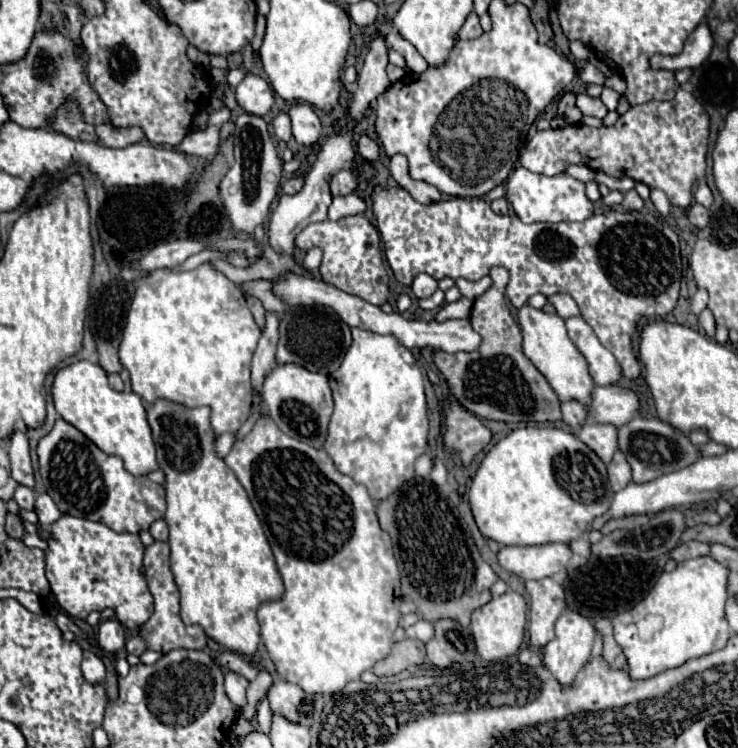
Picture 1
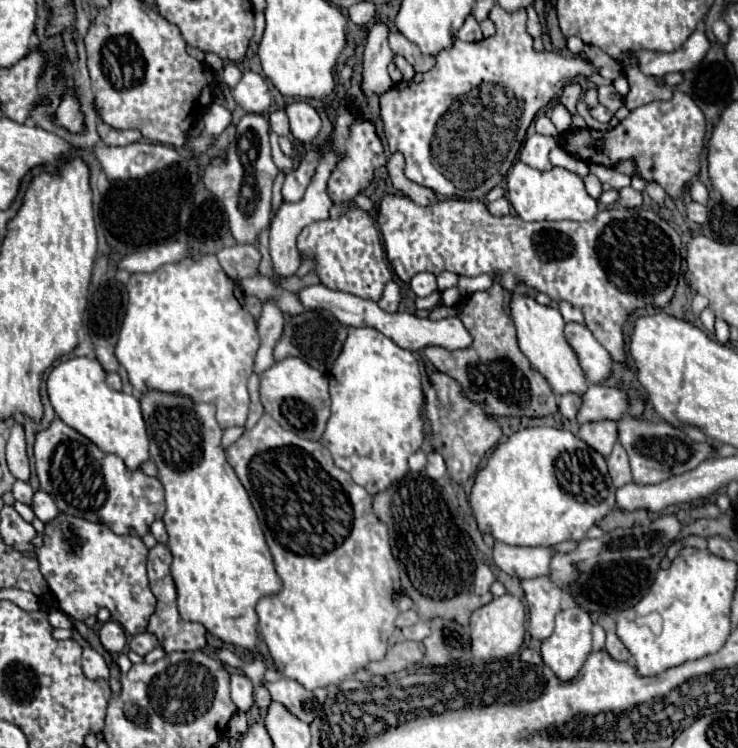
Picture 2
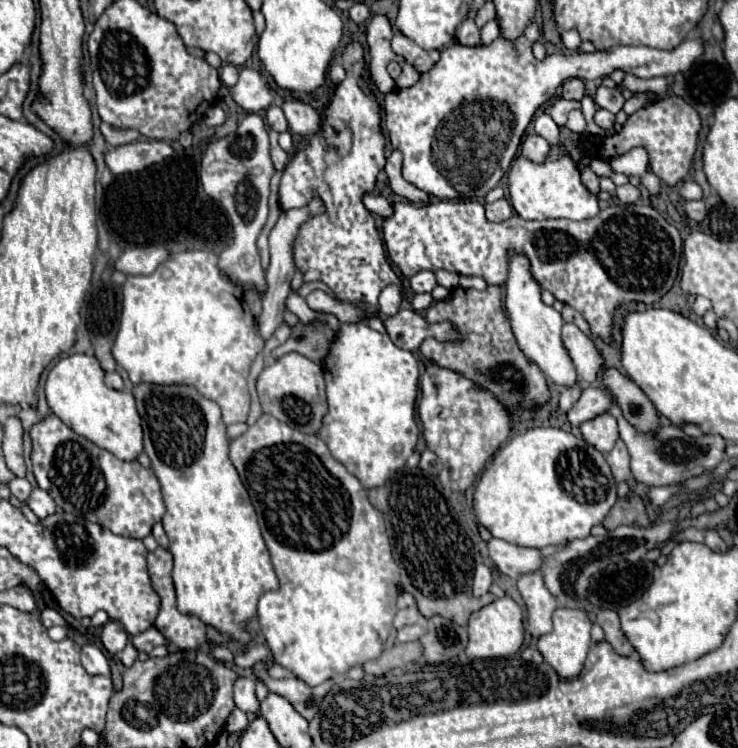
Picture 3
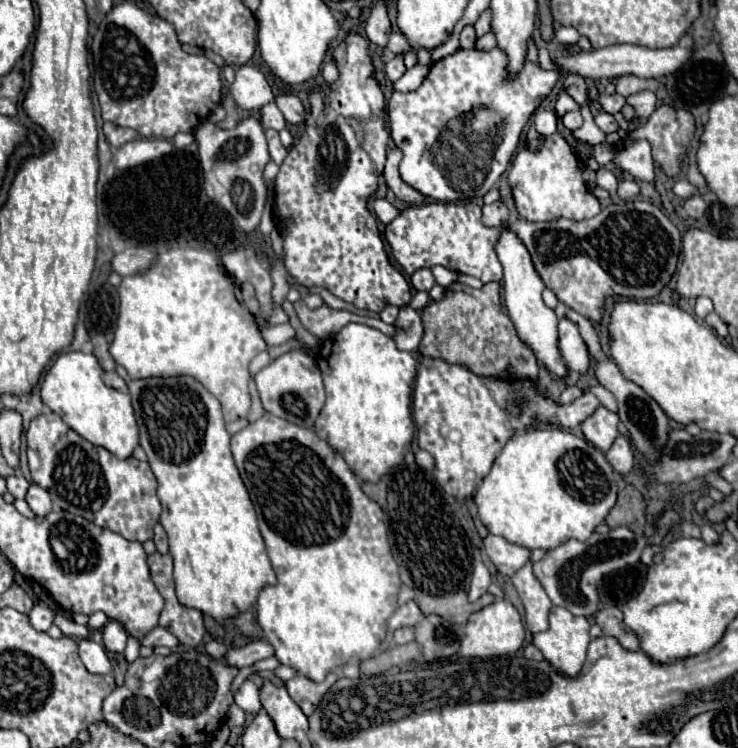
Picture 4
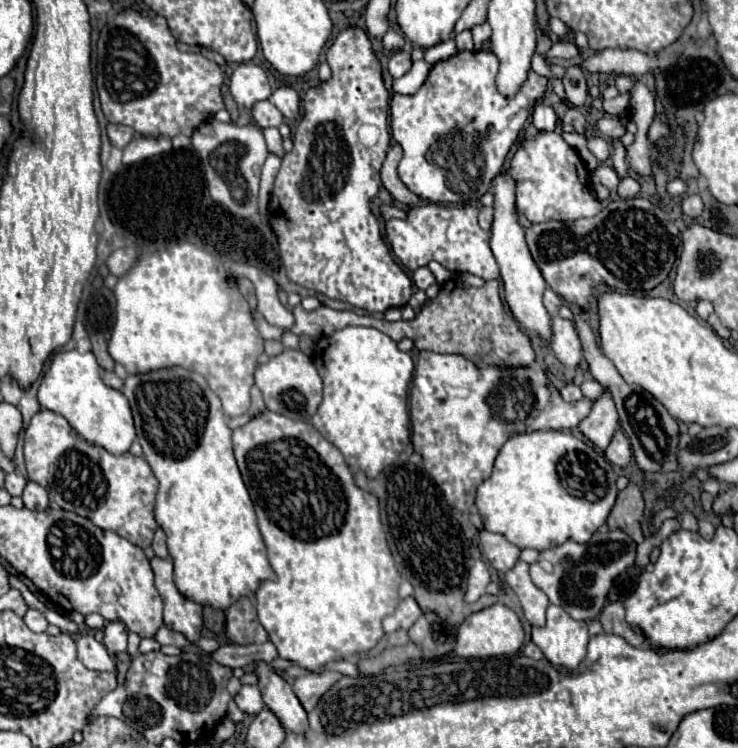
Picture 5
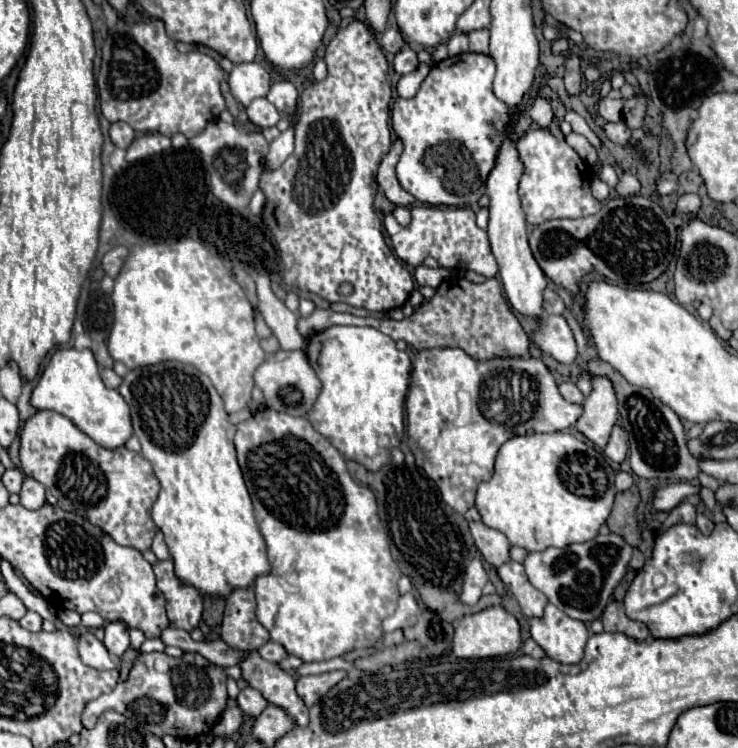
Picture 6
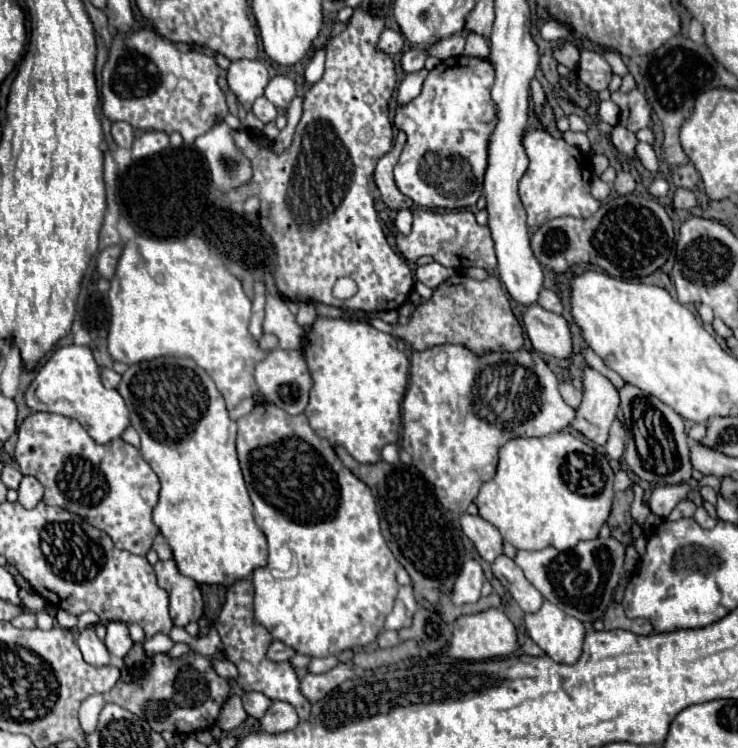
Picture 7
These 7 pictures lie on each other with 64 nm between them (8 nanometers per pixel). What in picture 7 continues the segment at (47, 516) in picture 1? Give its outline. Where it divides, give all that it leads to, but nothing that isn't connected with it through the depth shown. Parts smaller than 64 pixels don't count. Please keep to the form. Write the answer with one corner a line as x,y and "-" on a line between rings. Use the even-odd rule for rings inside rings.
24,476
22,478
20,488
18,488
18,502
24,508
36,506
42,500
42,494
44,494
44,488
42,488
42,484
34,476

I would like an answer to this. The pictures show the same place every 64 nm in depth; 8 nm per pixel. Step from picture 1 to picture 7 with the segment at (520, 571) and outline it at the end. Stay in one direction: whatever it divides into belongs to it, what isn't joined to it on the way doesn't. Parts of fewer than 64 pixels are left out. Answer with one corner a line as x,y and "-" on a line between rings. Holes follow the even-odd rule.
462,514
460,524
464,534
472,540
476,546
478,554
486,560
492,562
496,556
502,554
502,536
500,532
482,516
472,516
472,514

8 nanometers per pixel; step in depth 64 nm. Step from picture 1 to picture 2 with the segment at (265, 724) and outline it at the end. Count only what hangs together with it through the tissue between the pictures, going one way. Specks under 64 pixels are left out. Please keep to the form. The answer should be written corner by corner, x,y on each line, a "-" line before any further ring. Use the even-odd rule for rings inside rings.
262,685
256,686
254,689
254,700
259,709
261,719
263,720
266,714
266,708
271,702
268,690

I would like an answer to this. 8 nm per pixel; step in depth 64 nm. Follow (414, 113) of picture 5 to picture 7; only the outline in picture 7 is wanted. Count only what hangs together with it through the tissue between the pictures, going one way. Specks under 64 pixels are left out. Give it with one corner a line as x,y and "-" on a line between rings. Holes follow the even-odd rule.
456,56
440,62
428,74
418,98
396,108
394,124
406,132
408,140
394,168
394,180
398,190
418,206
458,210
474,206
480,198
486,170
486,140
496,126
496,106
492,106
490,98
492,82
490,60

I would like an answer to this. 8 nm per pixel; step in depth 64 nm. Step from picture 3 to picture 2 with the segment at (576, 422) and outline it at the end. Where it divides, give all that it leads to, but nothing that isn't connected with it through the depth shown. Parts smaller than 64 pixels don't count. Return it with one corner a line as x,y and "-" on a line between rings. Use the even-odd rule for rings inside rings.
592,384
582,394
582,406
576,414
576,422
596,422
596,420
620,420
626,410
626,394
620,388
610,388
602,384

